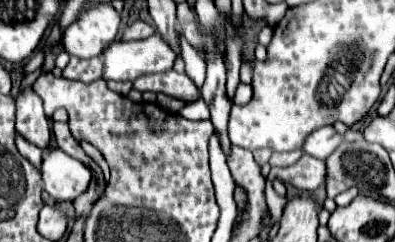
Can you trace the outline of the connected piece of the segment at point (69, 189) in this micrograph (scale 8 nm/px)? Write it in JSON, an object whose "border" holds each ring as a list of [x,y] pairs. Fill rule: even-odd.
{"border":[[[60,147],[44,149],[40,171],[44,191],[48,191],[56,201],[74,201],[86,191],[92,179],[90,169],[78,159],[66,155]]]}

